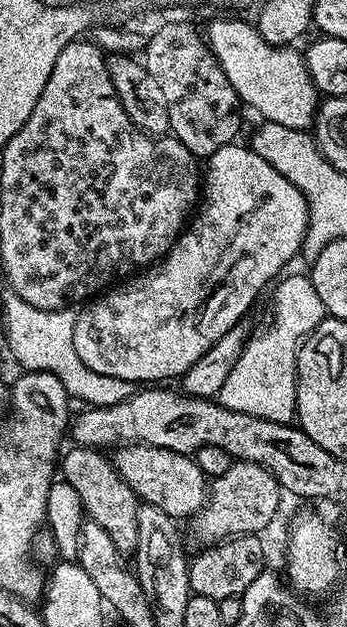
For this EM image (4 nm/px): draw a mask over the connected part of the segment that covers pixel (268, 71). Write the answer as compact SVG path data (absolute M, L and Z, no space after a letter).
M244 19L214 20L206 30L206 42L245 108L253 107L261 120L286 125L286 129L302 131L313 126L322 99L306 69L303 54L296 52L295 46L270 45L257 27Z

